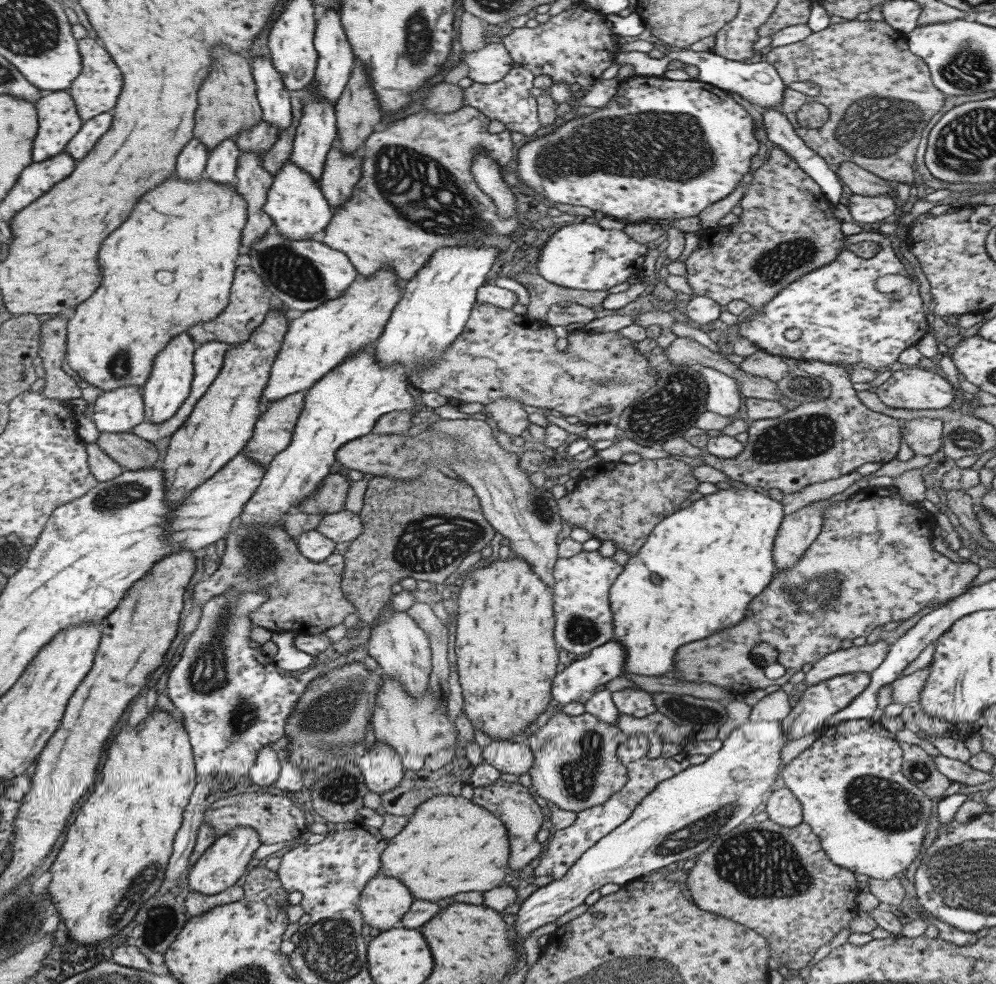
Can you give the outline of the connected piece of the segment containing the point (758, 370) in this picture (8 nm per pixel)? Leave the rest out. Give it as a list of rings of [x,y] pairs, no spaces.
[[[761,350],[744,358],[738,368],[744,374],[765,378],[774,383],[786,378],[789,372],[787,364],[781,362],[779,356],[773,356]]]

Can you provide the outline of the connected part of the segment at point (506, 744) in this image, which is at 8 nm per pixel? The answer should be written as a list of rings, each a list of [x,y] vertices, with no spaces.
[[[493,740],[481,748],[481,757],[500,772],[521,776],[527,774],[533,764],[533,753],[525,742]]]

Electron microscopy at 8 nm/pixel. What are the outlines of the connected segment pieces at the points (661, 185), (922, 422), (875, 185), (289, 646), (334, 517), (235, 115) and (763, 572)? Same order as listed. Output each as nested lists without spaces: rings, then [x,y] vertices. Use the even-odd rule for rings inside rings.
[[[647,75],[629,76],[619,83],[616,92],[604,107],[596,108],[595,112],[588,115],[575,116],[568,122],[561,124],[556,131],[543,136],[534,135],[525,144],[516,147],[517,150],[517,175],[525,187],[541,195],[543,199],[549,199],[553,203],[586,206],[592,211],[599,210],[603,216],[611,216],[625,223],[645,222],[647,218],[671,219],[683,218],[699,214],[703,208],[712,202],[727,196],[735,190],[737,183],[745,174],[751,162],[751,156],[757,152],[758,142],[754,138],[753,118],[749,112],[733,101],[727,91],[716,86],[697,80],[670,80],[665,77]],[[617,98],[625,98],[627,106],[619,108]]]
[[[926,417],[906,420],[900,434],[913,454],[930,456],[939,448],[942,420]]]
[[[852,161],[841,162],[833,168],[839,180],[849,188],[852,194],[859,196],[879,196],[879,194],[891,194],[889,181],[872,175],[870,172],[853,164]]]
[[[285,631],[272,633],[271,641],[277,646],[277,653],[271,661],[275,666],[287,670],[287,672],[295,672],[295,670],[304,670],[311,665],[312,655],[307,654],[293,647],[293,638],[297,634],[293,631]]]
[[[346,509],[324,515],[314,528],[333,542],[347,542],[357,538],[362,532],[360,516]]]
[[[219,46],[213,52],[215,62],[213,70],[205,78],[203,86],[197,92],[197,110],[193,138],[197,138],[207,151],[215,148],[221,140],[235,138],[242,131],[251,129],[262,120],[262,110],[255,96],[255,85],[246,55],[231,54],[227,48]]]
[[[732,487],[727,490],[719,489],[715,494],[707,494],[691,502],[690,506],[663,517],[661,521],[655,524],[641,548],[633,556],[628,557],[626,564],[622,566],[621,572],[619,572],[609,587],[608,604],[612,614],[611,618],[613,618],[613,621],[611,621],[613,626],[612,640],[619,642],[625,648],[625,663],[623,663],[622,672],[639,676],[651,676],[653,679],[669,676],[675,670],[673,656],[675,656],[675,650],[679,646],[693,642],[693,640],[701,640],[711,636],[717,630],[722,632],[725,628],[731,628],[735,624],[739,624],[746,614],[751,598],[757,596],[771,582],[771,578],[776,570],[775,564],[773,564],[771,549],[773,549],[773,539],[777,534],[783,517],[782,504],[771,499],[766,492],[751,487],[745,489]]]

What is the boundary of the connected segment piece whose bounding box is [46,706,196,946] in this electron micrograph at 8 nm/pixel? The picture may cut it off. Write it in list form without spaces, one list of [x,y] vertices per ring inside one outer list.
[[[155,706],[155,710],[148,712],[147,716],[136,726],[129,727],[126,722],[120,727],[120,731],[114,737],[105,754],[105,762],[103,762],[103,766],[99,770],[101,780],[95,781],[87,800],[81,802],[81,806],[77,808],[75,820],[73,820],[73,824],[65,832],[65,842],[61,844],[61,848],[59,848],[59,852],[50,866],[51,882],[46,887],[47,897],[55,904],[55,910],[59,914],[60,920],[63,920],[69,941],[77,942],[79,946],[89,946],[89,944],[91,946],[97,946],[99,942],[103,942],[103,940],[111,938],[113,934],[117,934],[121,928],[125,928],[131,922],[131,918],[137,914],[137,910],[143,906],[143,902],[149,900],[157,892],[157,888],[159,888],[159,884],[163,880],[163,874],[165,874],[165,866],[167,866],[169,856],[171,856],[173,836],[175,836],[177,830],[180,828],[182,814],[187,807],[189,796],[191,796],[191,792],[195,786],[196,772],[193,762],[193,752],[187,738],[187,732],[185,732],[185,728],[183,728],[181,718],[177,712],[165,712]]]

